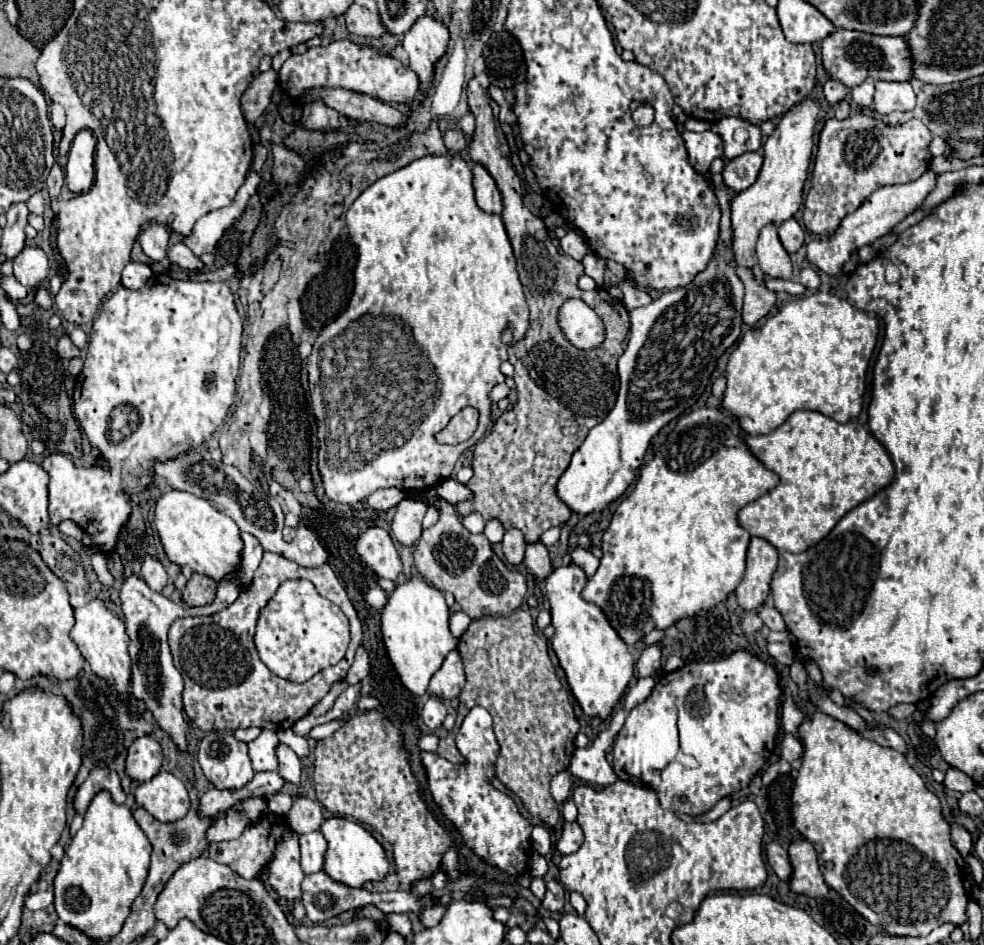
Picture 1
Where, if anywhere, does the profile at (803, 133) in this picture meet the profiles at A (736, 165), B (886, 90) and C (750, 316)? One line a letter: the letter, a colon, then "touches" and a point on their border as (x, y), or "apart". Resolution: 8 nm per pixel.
A: touches (756, 177)
B: apart
C: touches (745, 267)

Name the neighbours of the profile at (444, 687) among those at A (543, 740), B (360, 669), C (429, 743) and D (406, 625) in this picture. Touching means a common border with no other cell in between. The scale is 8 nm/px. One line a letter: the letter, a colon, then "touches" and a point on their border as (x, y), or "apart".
A: touches (463, 671)
B: apart
C: apart
D: touches (437, 670)

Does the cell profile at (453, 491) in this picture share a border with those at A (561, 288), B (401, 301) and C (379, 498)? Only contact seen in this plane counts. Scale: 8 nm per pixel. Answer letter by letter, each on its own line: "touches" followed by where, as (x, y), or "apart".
A: touches (467, 499)
B: touches (443, 480)
C: apart

